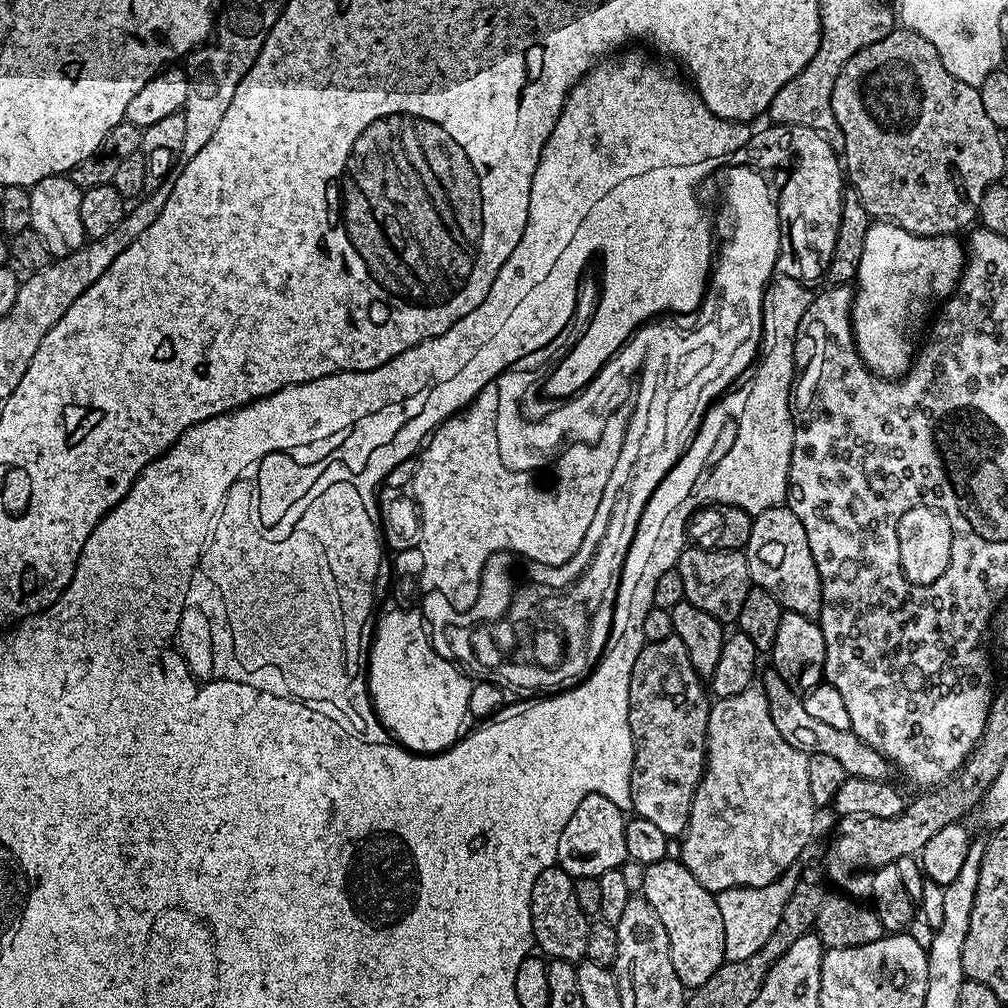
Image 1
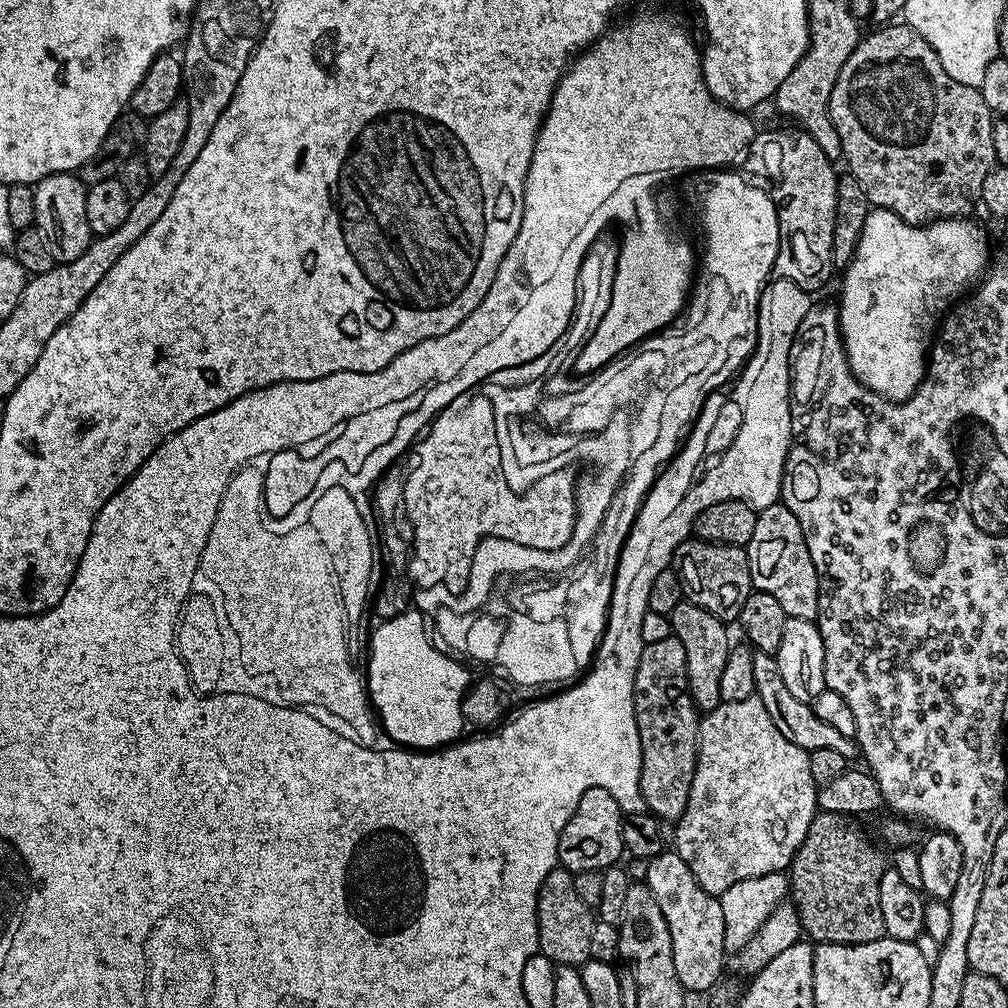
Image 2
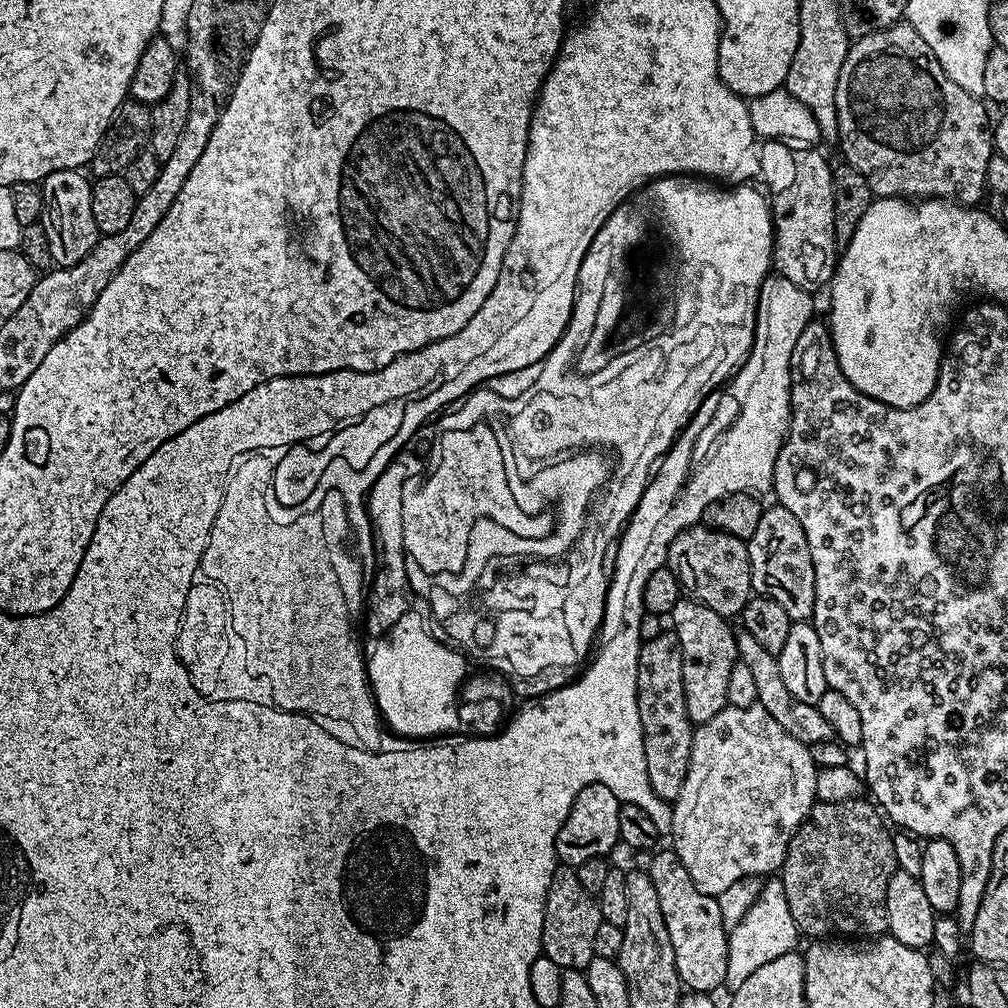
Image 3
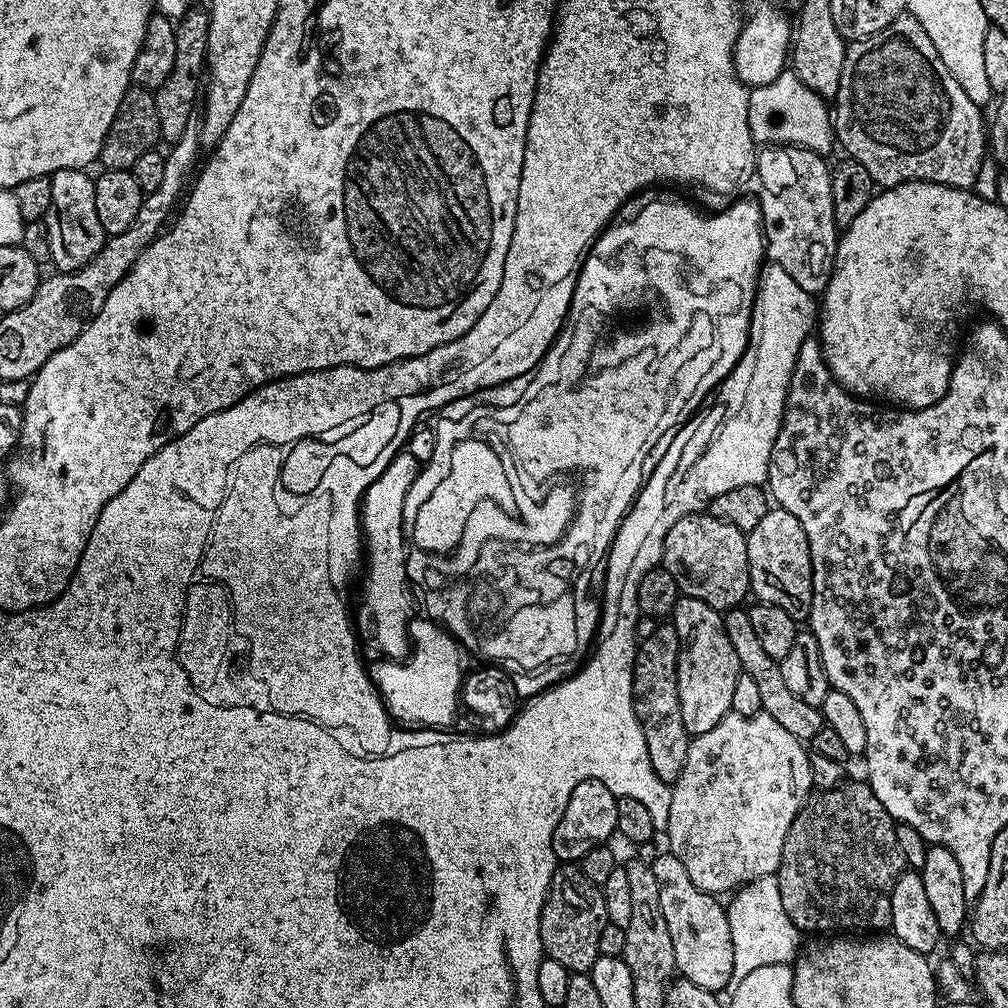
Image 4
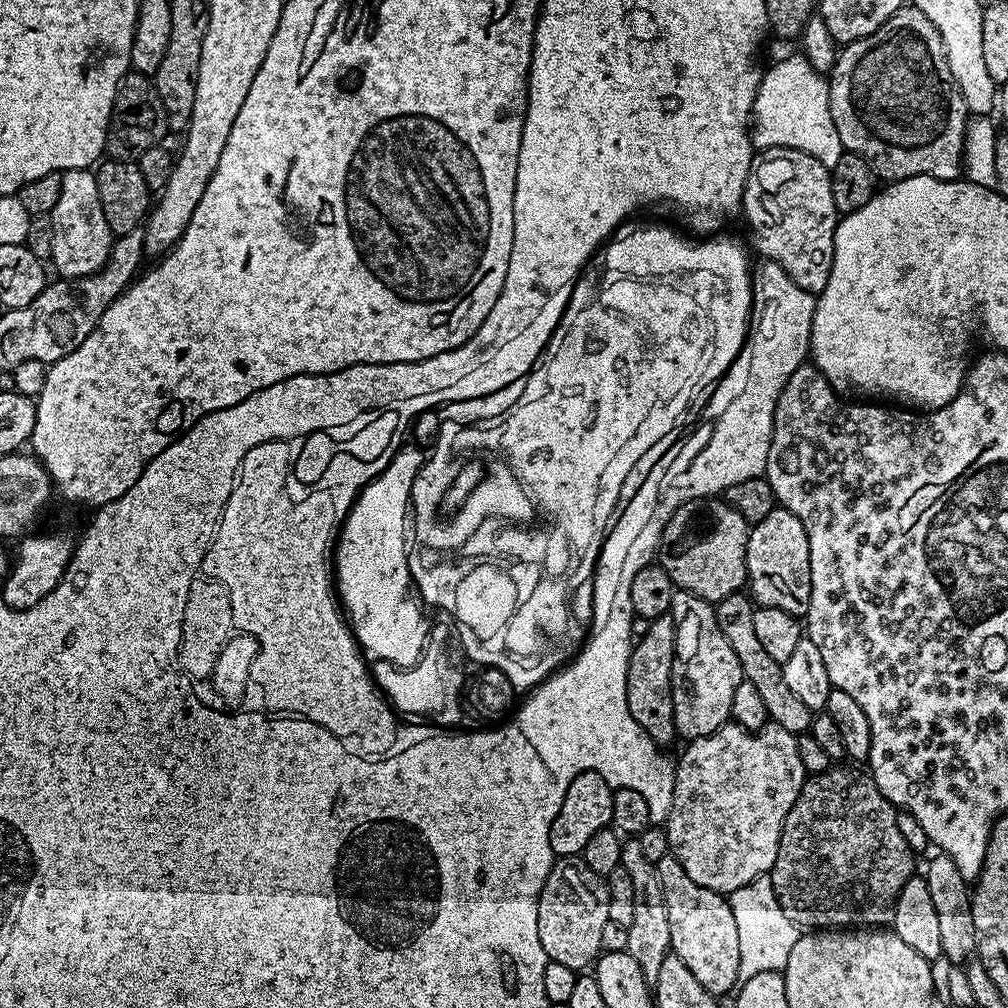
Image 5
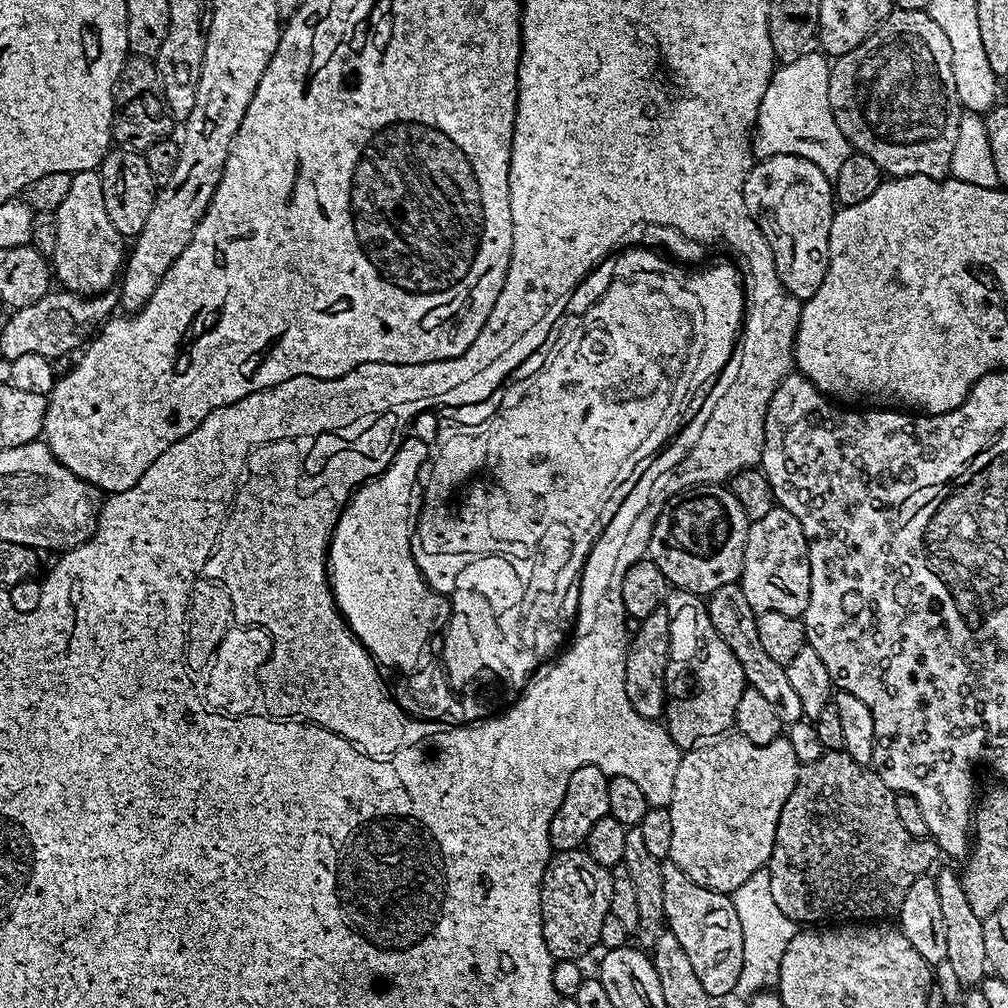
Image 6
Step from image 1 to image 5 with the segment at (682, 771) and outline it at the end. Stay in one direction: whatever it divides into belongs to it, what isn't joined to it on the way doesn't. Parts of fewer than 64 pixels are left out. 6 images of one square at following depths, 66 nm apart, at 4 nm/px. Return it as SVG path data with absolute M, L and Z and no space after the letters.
M671 615L650 620L650 630L646 636L637 639L632 646L630 662L626 670L626 706L642 730L658 746L677 743L674 722L674 702L672 701L672 667L676 657L676 625Z

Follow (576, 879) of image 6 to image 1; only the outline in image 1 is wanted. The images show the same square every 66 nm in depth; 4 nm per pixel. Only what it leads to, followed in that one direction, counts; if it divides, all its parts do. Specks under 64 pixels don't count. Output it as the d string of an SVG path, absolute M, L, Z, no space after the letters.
M558 866L542 870L532 891L532 935L534 944L545 957L553 960L583 961L586 957L586 938L590 918L574 898L573 877Z

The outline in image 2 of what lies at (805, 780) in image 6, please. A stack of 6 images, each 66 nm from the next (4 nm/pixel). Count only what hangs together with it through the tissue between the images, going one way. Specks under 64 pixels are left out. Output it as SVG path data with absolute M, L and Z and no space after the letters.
M817 811L810 822L810 830L796 851L790 865L790 900L800 916L800 927L809 941L822 944L861 944L885 939L882 922L882 901L878 886L882 886L882 874L886 856L876 849L877 841L867 836L850 816Z

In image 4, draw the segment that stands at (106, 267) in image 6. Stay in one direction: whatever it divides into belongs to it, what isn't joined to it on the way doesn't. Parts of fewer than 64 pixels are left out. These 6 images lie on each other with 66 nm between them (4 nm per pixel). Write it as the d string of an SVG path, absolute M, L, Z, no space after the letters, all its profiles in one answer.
M67 168L53 172L50 179L50 210L46 217L50 234L51 263L62 272L75 272L100 252L106 239L102 222L98 222L98 206L94 206L95 179L83 168Z

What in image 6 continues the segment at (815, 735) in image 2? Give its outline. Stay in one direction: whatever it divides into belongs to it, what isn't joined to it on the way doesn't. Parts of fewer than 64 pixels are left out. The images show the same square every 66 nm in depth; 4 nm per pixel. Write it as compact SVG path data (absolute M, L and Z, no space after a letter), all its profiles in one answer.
M739 583L718 586L706 597L710 622L714 622L714 630L730 646L734 658L744 671L744 678L747 687L758 690L758 694L763 694L770 701L772 709L778 714L781 725L787 726L805 719L802 710L802 702L798 699L798 694L794 691L794 686L790 686L788 669L783 664L774 662L774 658L769 658L766 650L762 650L762 642L758 642L758 630L756 629L756 618L758 613L746 602L746 594L742 594Z

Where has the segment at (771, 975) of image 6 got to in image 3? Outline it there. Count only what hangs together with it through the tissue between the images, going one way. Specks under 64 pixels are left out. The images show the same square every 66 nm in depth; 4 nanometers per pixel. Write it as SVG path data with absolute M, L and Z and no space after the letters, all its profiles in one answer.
M778 878L769 879L742 920L728 933L728 961L724 984L732 990L742 986L742 982L746 982L746 978L750 978L754 970L793 951L797 947L796 936L798 937L798 929L794 914L790 914L790 906L786 903L784 884Z

